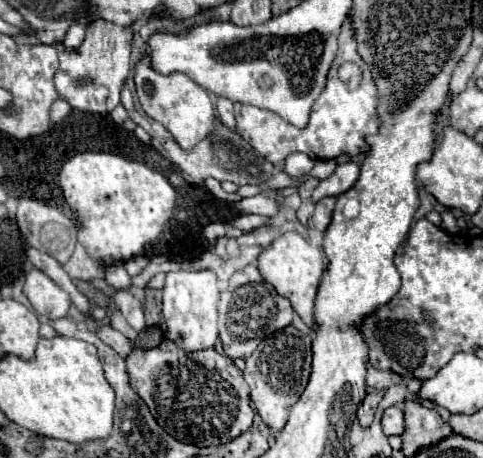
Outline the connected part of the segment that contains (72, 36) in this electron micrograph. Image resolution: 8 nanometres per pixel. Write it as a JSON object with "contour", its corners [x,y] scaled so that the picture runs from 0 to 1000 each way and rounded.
{"contour":[[[155,50],[155,55],[147,55],[147,59],[143,59],[143,68],[139,68],[139,76],[135,76],[130,94],[135,94],[135,103],[155,107],[155,103],[164,103],[164,94],[172,90],[172,81],[176,81],[176,55]]]}

